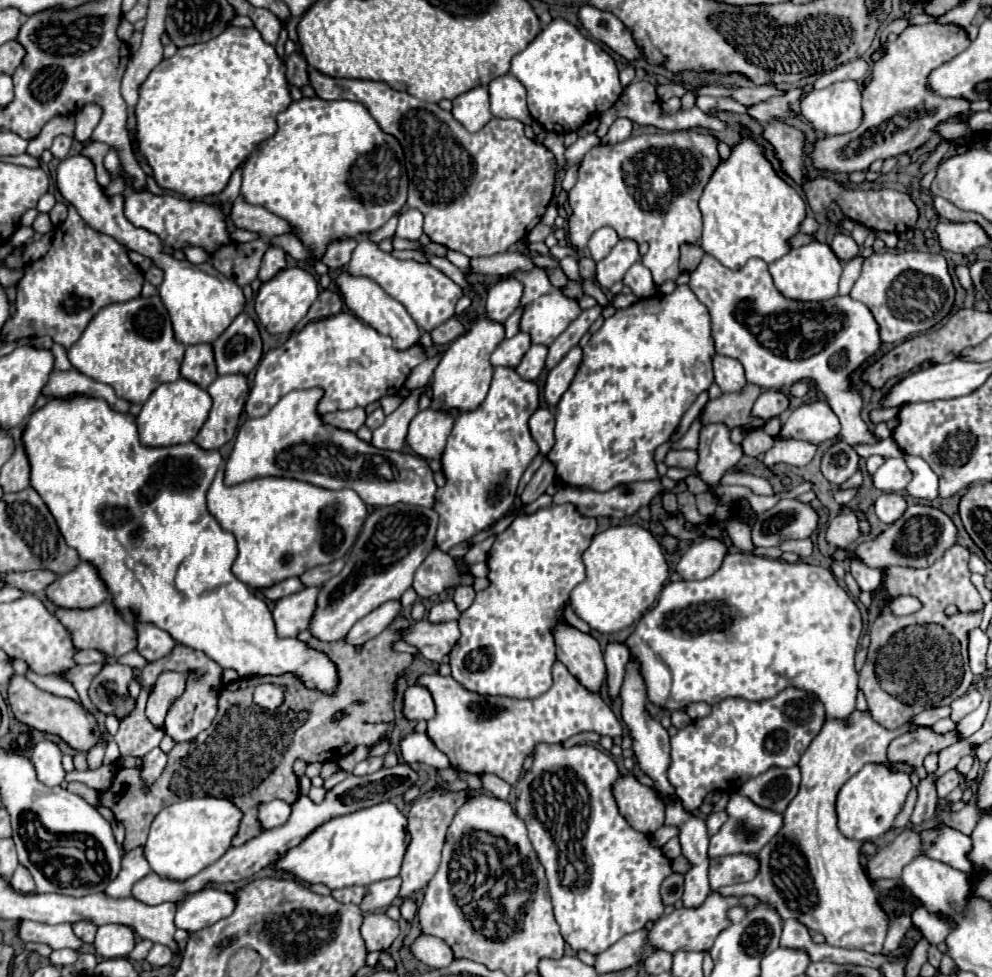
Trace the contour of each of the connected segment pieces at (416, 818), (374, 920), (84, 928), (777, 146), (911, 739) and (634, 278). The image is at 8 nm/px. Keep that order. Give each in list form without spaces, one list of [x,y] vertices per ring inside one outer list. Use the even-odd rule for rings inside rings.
[[[460,791],[460,793],[424,793],[420,795],[408,813],[408,833],[412,837],[406,855],[404,855],[404,863],[402,863],[402,887],[398,893],[398,899],[406,899],[406,897],[414,897],[418,891],[422,891],[428,881],[434,877],[438,865],[440,865],[440,851],[446,839],[446,829],[454,817],[454,813],[458,811],[458,807],[468,801],[468,791]]]
[[[366,913],[362,923],[362,937],[366,941],[368,951],[384,951],[398,937],[398,923],[392,921],[386,913]]]
[[[80,921],[80,923],[74,923],[72,925],[76,937],[80,937],[86,945],[92,945],[94,943],[94,935],[96,935],[96,925],[88,923],[88,921]]]
[[[772,119],[762,131],[762,137],[774,147],[774,155],[780,161],[780,169],[792,177],[796,183],[802,179],[802,169],[806,165],[804,157],[804,135],[786,125],[784,121]]]
[[[916,729],[908,731],[888,745],[888,761],[906,763],[910,767],[920,767],[924,757],[930,753],[938,753],[944,747],[956,743],[956,733],[950,731],[946,735],[938,735],[932,729]]]
[[[638,261],[634,263],[628,273],[624,275],[624,285],[632,289],[632,293],[638,297],[638,299],[648,299],[652,295],[656,295],[656,283],[652,281],[652,275],[650,271]]]

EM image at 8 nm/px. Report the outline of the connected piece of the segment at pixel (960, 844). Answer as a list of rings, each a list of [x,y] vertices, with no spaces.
[[[942,825],[940,829],[928,831],[928,835],[922,833],[924,841],[934,841],[926,849],[926,855],[932,859],[938,859],[958,871],[972,873],[972,861],[968,859],[968,853],[972,851],[970,837],[962,835],[960,831]]]

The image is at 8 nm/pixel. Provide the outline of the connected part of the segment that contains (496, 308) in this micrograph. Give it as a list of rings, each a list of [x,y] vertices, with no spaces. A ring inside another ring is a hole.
[[[504,279],[490,287],[486,297],[486,317],[496,323],[504,323],[520,305],[522,283],[516,279]]]

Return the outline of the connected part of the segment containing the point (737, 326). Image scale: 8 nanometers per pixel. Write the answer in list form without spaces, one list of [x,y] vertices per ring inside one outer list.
[[[704,255],[698,269],[690,273],[690,289],[710,311],[716,353],[738,359],[750,383],[780,391],[796,381],[812,379],[840,419],[840,437],[846,443],[876,445],[880,441],[862,421],[860,393],[850,391],[848,383],[848,375],[882,345],[878,323],[866,305],[852,297],[834,297],[822,303],[786,299],[774,287],[768,267],[760,259],[750,259],[742,269],[732,271]]]

